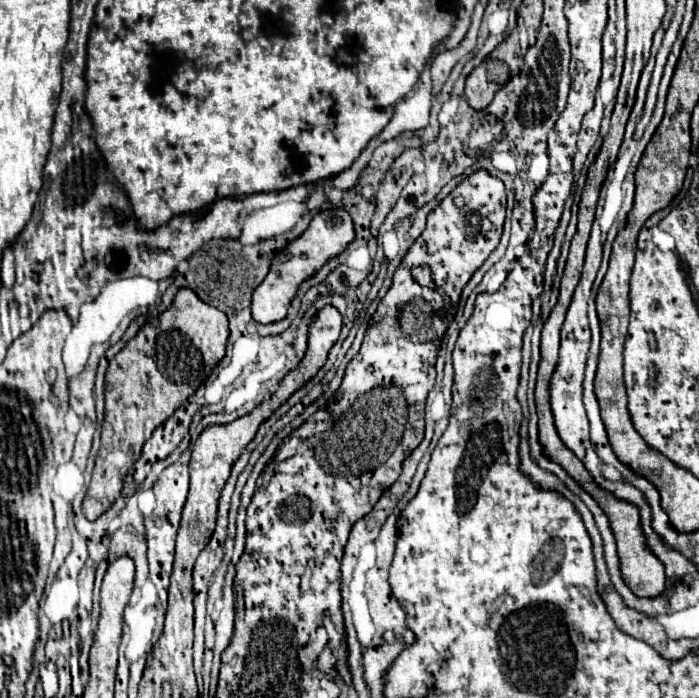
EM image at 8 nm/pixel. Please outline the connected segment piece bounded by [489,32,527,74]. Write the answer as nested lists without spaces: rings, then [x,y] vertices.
[[[513,32],[505,42],[501,42],[501,44],[489,54],[489,58],[491,58],[491,60],[503,60],[503,62],[507,62],[507,64],[511,66],[511,74],[519,74],[525,52],[527,52],[527,46],[525,46],[525,50],[521,48],[519,32]]]

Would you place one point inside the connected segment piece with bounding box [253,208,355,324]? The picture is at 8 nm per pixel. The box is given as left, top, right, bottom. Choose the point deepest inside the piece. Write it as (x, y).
(331, 231)

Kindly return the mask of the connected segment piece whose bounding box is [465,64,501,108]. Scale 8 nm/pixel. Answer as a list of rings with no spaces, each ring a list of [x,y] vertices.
[[[481,64],[479,68],[475,68],[469,74],[469,78],[465,82],[465,98],[467,98],[467,102],[469,102],[471,108],[475,108],[479,104],[489,106],[493,102],[493,96],[497,94],[499,88],[501,86],[495,86],[493,82],[487,82],[487,78],[485,78],[485,66]]]

